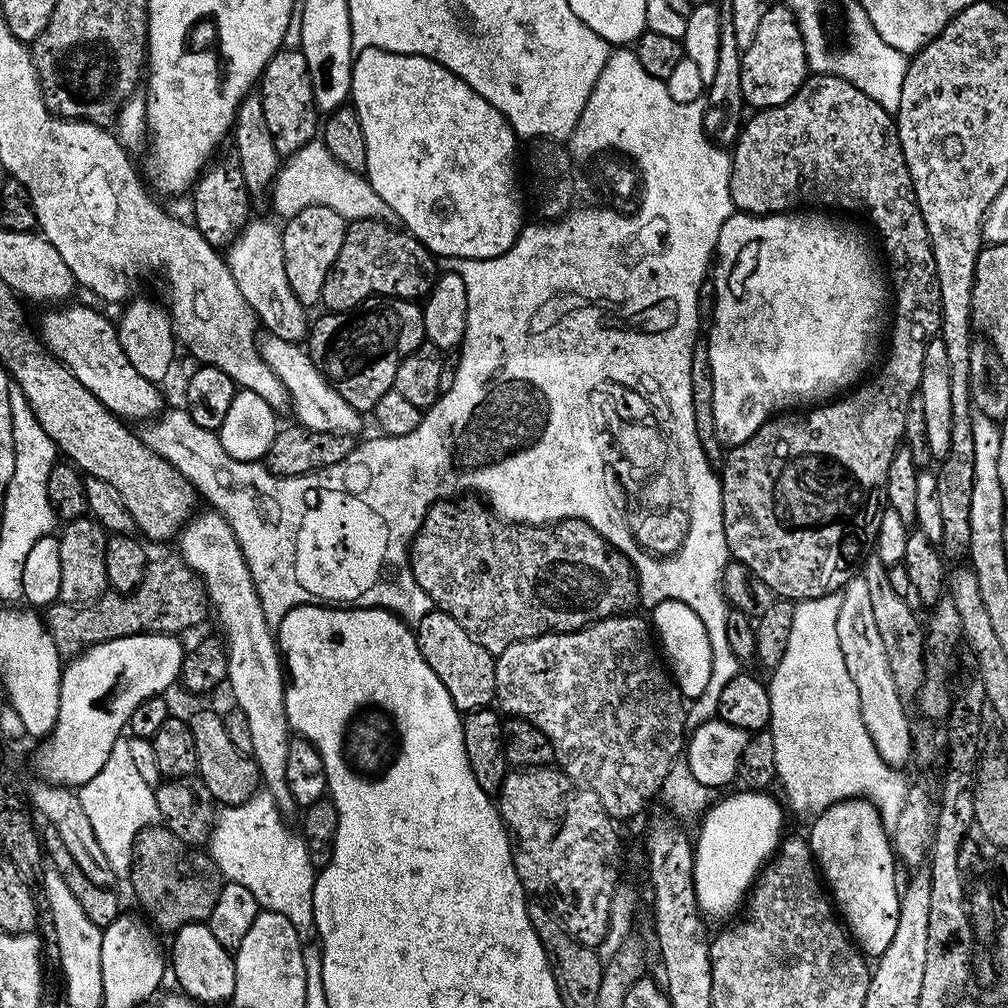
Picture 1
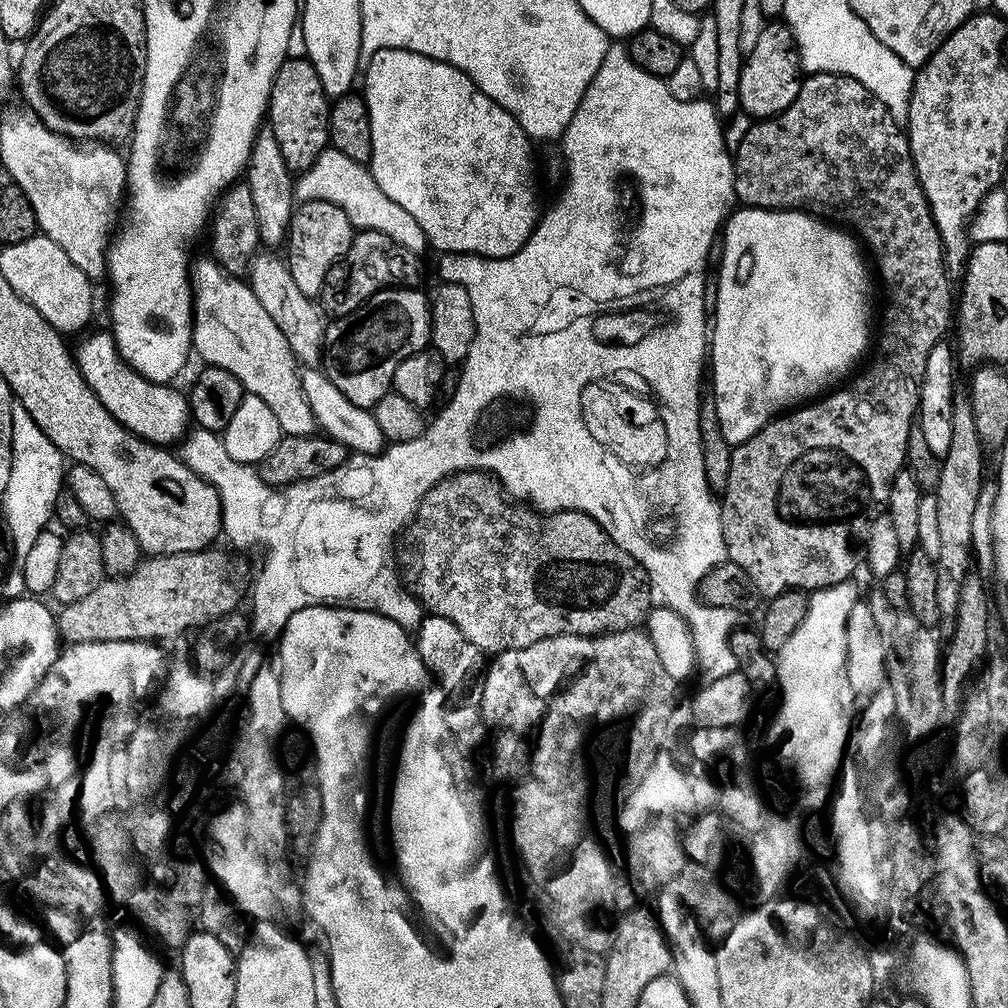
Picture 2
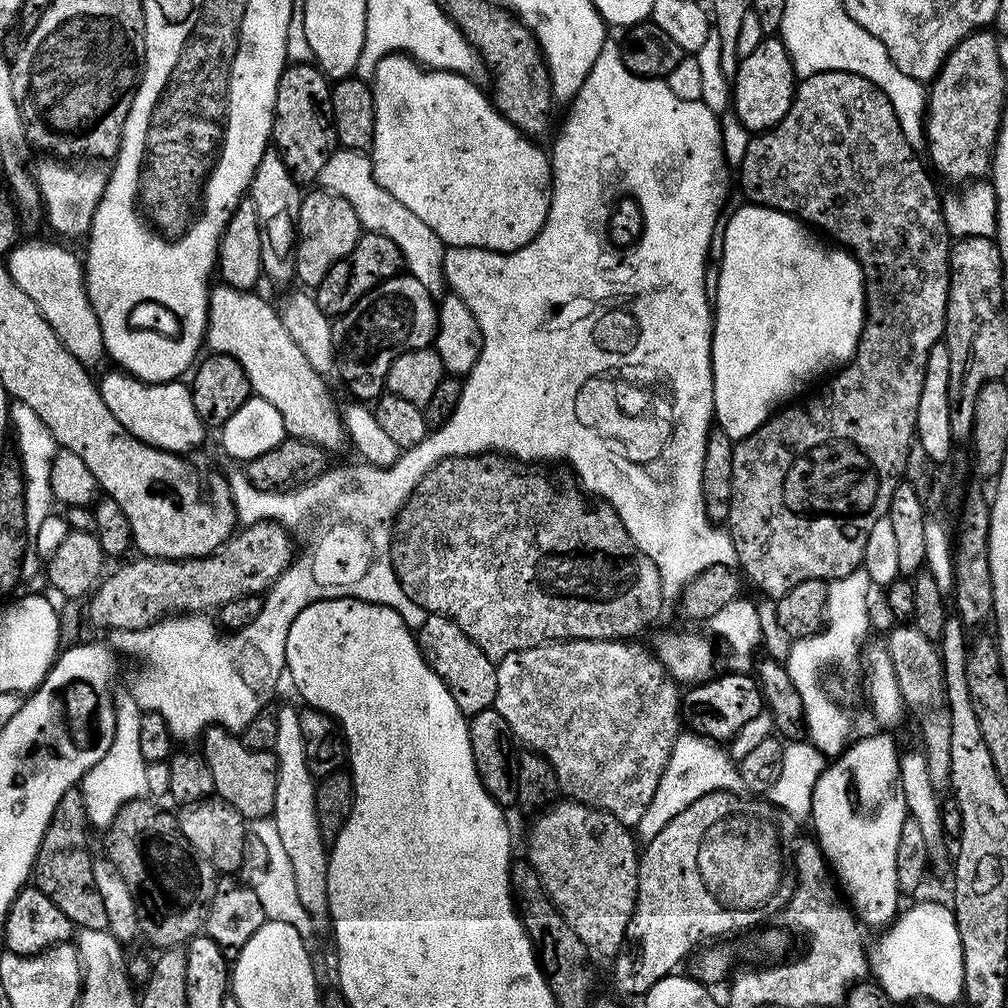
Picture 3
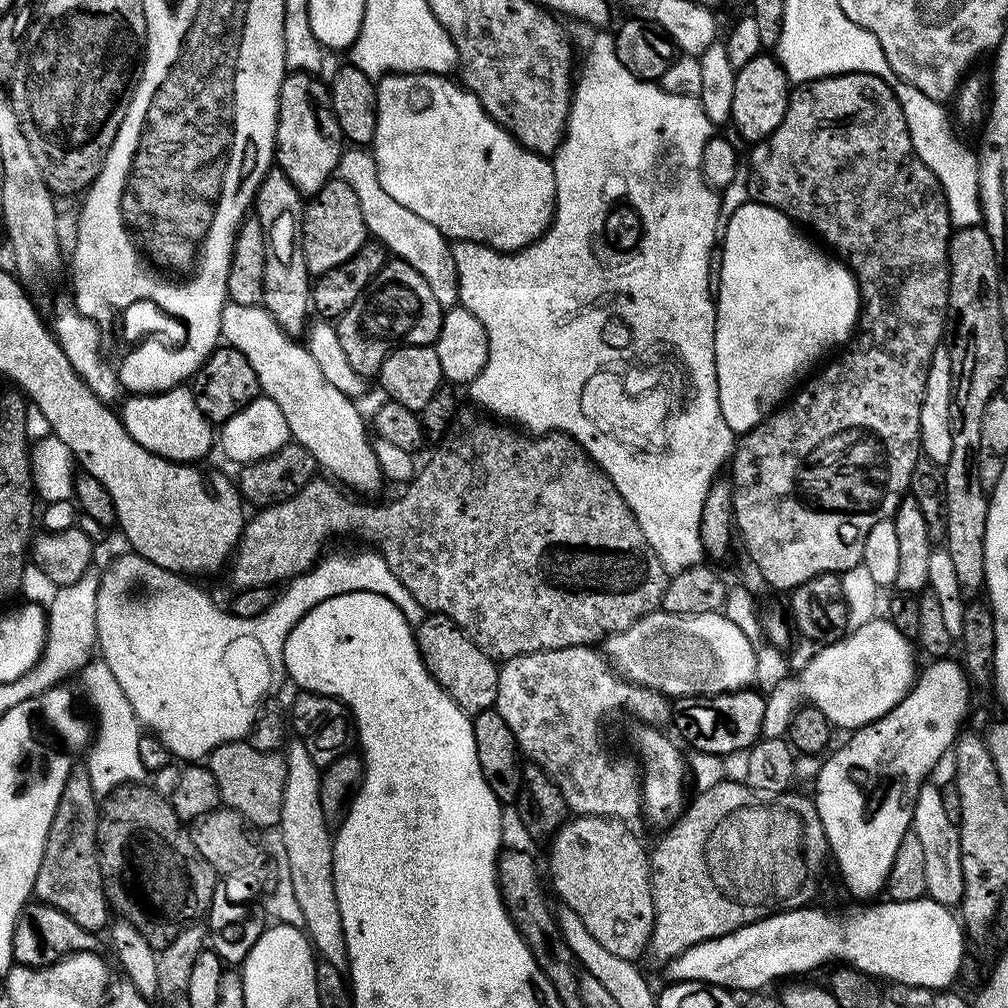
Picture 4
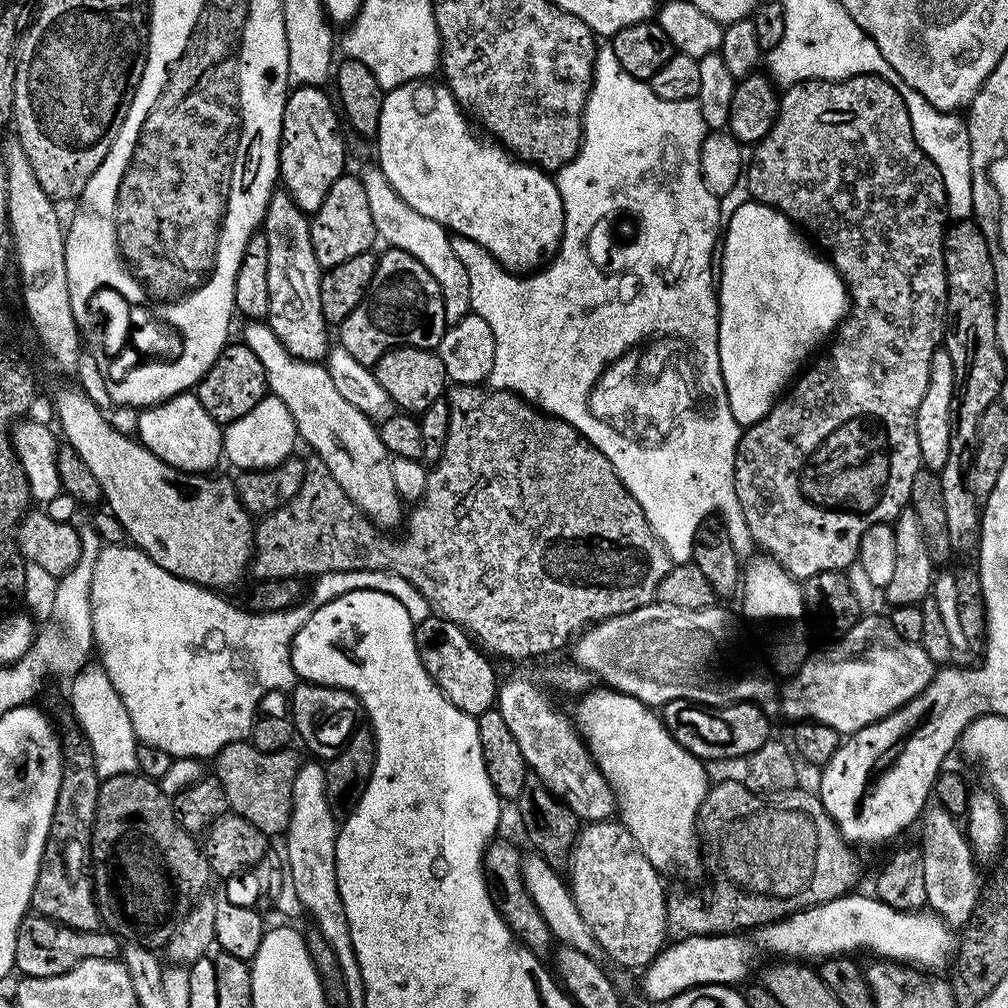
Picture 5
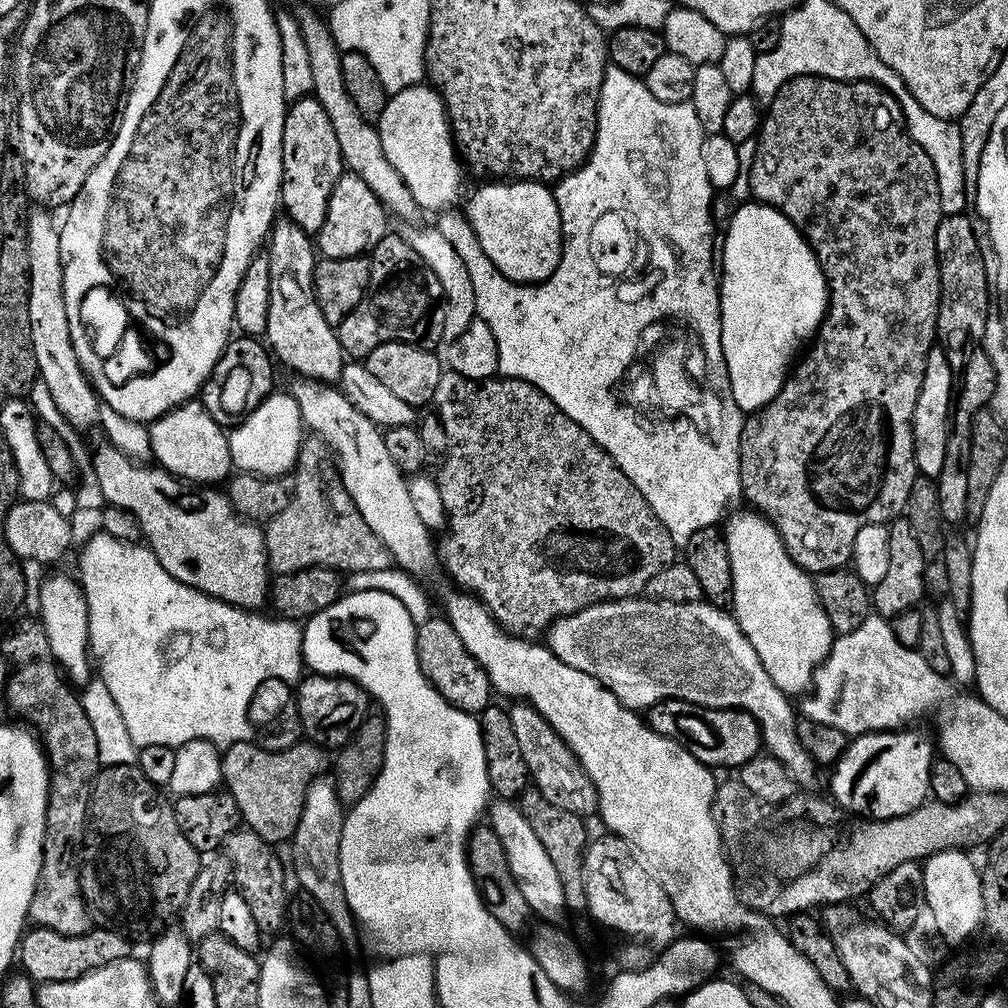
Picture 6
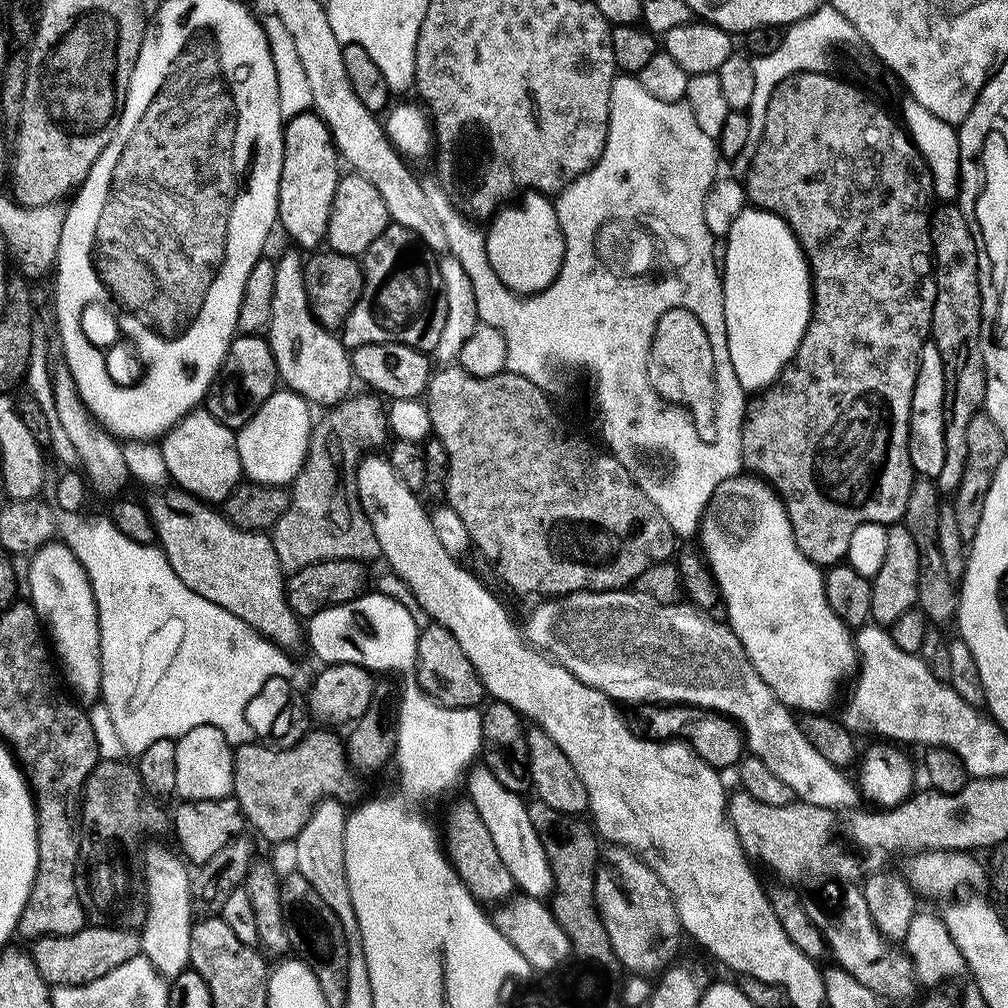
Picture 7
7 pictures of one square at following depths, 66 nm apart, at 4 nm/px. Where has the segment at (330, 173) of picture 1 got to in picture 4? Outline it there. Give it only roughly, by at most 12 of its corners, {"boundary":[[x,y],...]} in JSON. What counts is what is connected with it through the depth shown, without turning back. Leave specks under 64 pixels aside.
{"boundary":[[360,146],[338,176],[358,194],[369,237],[405,260],[441,308],[460,302],[448,237],[382,190]]}

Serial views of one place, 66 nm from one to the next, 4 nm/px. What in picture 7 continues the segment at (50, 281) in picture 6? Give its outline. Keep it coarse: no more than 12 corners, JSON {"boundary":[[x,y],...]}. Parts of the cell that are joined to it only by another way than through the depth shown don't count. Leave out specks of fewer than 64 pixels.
{"boundary":[[68,367],[52,372],[52,408],[98,495],[130,480],[123,443],[92,417]]}

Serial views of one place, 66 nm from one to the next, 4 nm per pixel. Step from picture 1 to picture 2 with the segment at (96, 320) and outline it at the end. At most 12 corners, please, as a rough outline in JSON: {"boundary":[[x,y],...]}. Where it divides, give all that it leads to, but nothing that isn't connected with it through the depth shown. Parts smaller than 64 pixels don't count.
{"boundary":[[111,331],[74,348],[82,378],[123,428],[171,445],[190,424],[185,393],[147,380]]}

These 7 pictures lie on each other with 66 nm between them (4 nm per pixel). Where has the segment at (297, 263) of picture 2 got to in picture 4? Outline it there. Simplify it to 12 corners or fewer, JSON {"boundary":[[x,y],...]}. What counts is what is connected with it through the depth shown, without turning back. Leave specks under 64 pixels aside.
{"boundary":[[333,178],[304,205],[309,277],[342,266],[370,237],[358,194]]}

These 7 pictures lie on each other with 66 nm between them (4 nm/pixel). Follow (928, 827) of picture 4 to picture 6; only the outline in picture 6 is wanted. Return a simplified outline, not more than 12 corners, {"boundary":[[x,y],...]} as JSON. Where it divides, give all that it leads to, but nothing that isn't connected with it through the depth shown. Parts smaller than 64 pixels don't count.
{"boundary":[[963,849],[922,864],[925,909],[950,944],[984,921],[981,871]]}

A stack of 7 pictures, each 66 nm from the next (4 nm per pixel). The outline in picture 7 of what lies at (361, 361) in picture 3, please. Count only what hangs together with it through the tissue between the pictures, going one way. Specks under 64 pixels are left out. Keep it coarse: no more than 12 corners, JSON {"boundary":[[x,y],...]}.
{"boundary":[[389,223],[362,257],[345,348],[435,353],[446,322],[437,257]]}

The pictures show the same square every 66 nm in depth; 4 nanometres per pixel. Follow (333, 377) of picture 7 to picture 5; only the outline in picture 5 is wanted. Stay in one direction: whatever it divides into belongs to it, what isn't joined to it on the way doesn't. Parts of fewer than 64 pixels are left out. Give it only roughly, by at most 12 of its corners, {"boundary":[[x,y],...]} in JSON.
{"boundary":[[273,191],[270,242],[270,310],[278,342],[323,361],[330,325],[310,220]]}

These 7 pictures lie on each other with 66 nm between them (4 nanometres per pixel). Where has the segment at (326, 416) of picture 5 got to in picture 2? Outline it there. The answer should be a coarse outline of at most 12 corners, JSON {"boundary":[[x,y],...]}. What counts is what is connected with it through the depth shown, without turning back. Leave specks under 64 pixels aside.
{"boundary":[[191,265],[192,348],[311,436],[298,361],[247,279]]}

